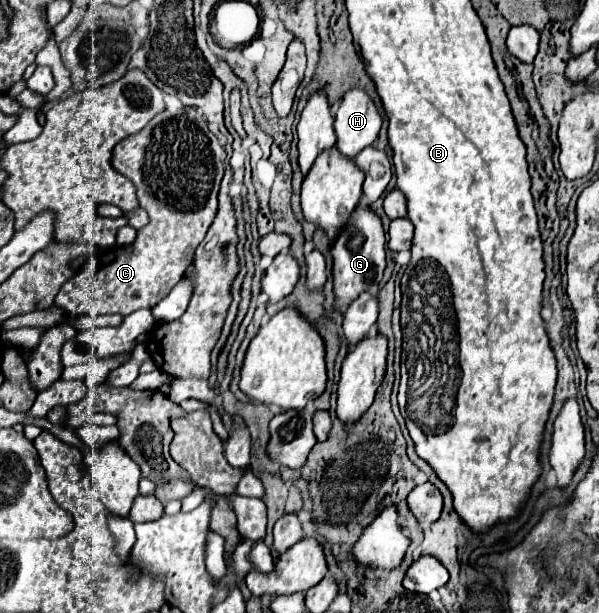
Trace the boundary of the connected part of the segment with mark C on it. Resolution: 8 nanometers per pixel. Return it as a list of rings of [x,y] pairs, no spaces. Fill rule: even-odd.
[[[166,108],[138,134],[116,144],[112,164],[136,186],[138,202],[148,212],[150,224],[138,230],[132,244],[106,250],[100,260],[92,256],[88,278],[84,270],[78,270],[60,288],[54,304],[68,316],[128,316],[164,300],[192,264],[194,250],[216,216],[224,156],[226,152],[208,128],[206,116],[198,114],[196,108]]]

